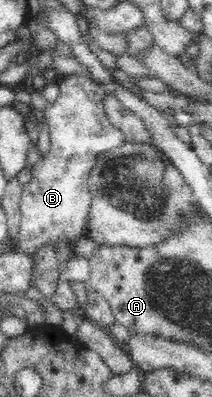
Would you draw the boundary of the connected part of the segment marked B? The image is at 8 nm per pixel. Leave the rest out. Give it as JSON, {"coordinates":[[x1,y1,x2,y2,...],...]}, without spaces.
{"coordinates":[[64,75,57,80,61,94,52,105,44,109,44,121,49,128,50,149,45,159,37,159,30,171,30,181,23,185,20,201,20,230,16,250,31,255,43,245,55,245,57,241,77,239,85,235,85,227,90,223,91,194,89,177,96,161,102,153,121,147,125,134,110,124,104,110,105,90,99,83,87,77]]}

